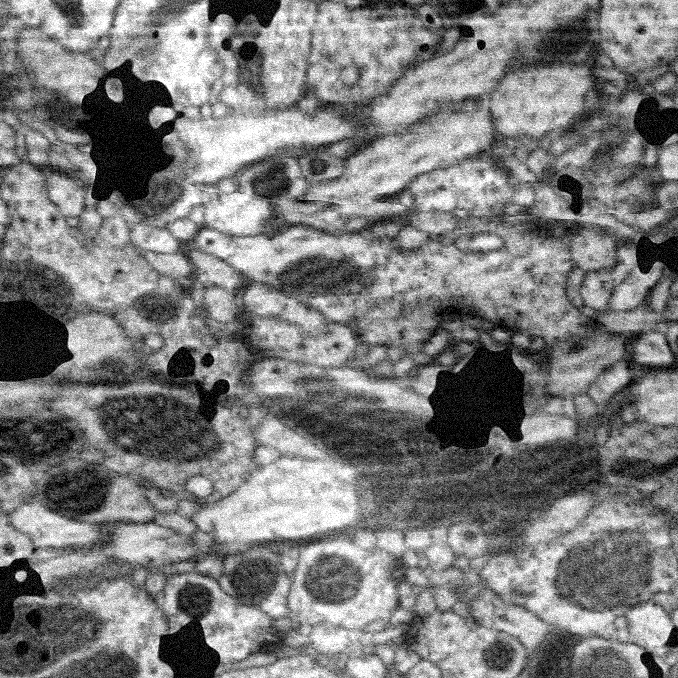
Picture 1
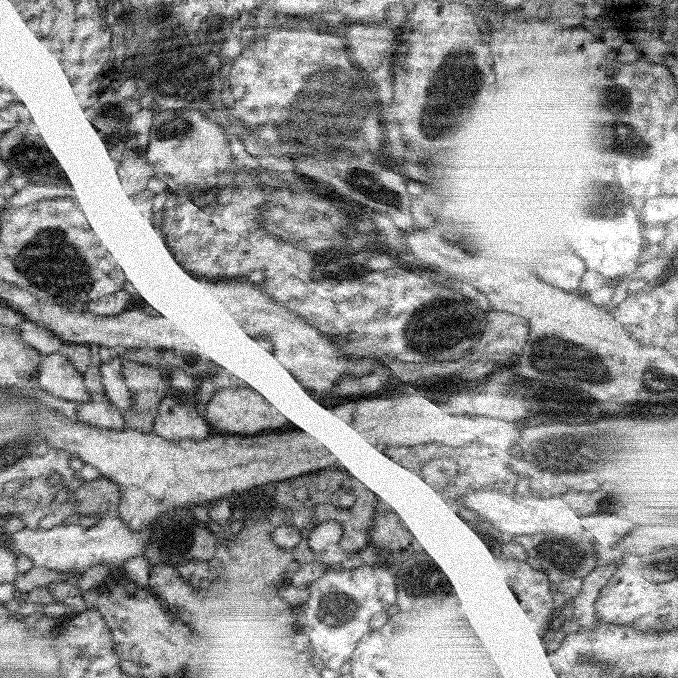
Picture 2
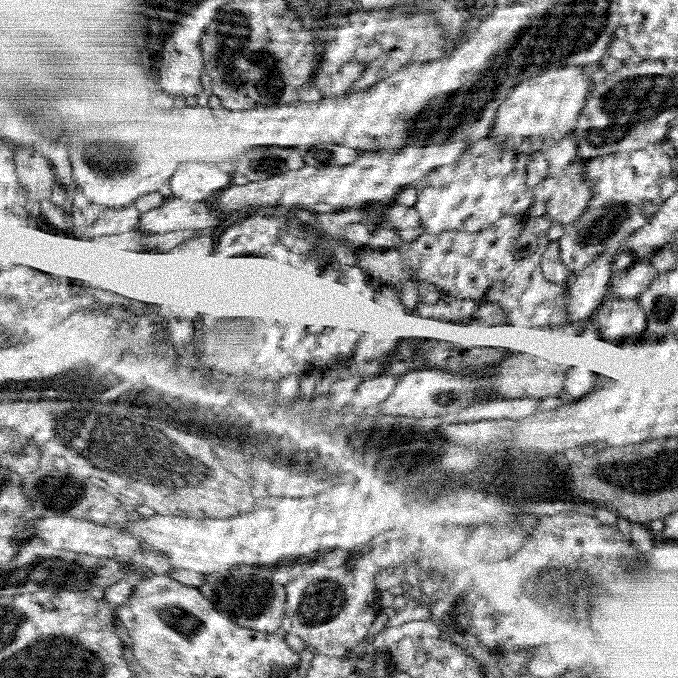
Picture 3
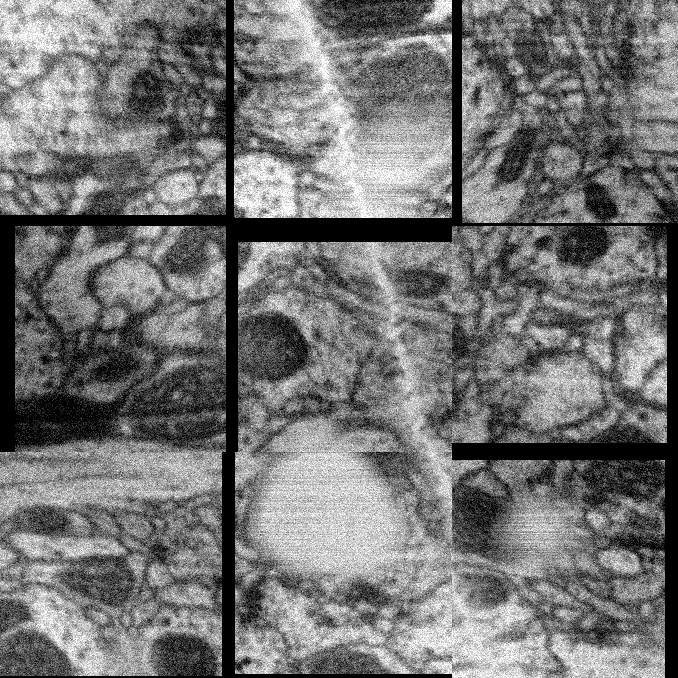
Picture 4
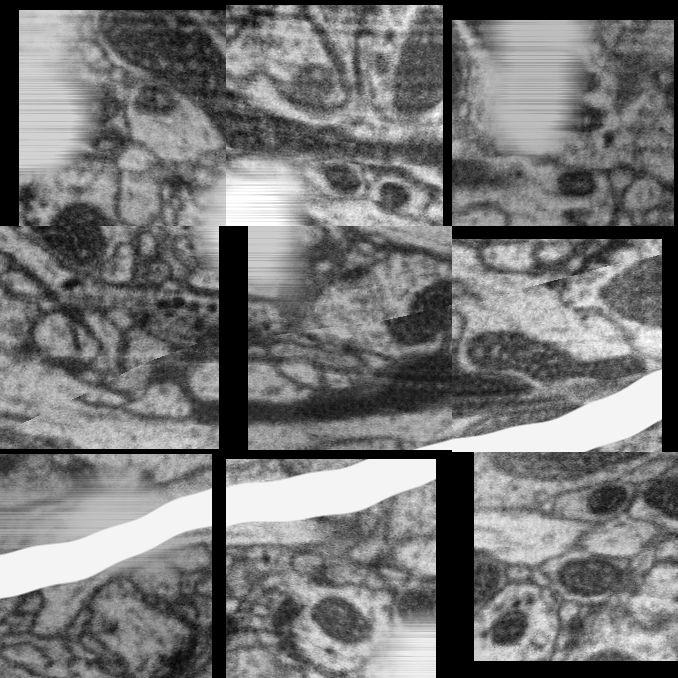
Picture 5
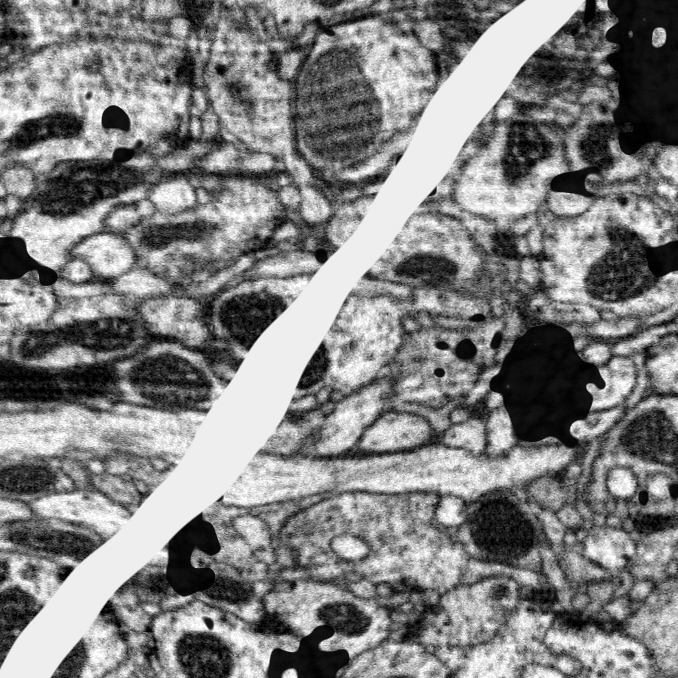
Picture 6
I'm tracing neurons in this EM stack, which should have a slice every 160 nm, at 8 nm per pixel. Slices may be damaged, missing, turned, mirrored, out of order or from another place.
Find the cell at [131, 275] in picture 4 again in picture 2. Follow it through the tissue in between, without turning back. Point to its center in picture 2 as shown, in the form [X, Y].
[566, 271]

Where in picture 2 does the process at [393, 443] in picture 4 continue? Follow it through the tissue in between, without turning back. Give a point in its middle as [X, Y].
[247, 410]

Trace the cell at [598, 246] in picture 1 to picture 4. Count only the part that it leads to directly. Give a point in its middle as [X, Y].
[560, 161]

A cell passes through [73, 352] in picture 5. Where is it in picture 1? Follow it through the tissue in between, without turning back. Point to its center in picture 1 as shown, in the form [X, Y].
[652, 349]

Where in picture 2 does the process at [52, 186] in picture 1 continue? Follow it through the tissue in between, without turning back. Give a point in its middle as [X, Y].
[662, 210]

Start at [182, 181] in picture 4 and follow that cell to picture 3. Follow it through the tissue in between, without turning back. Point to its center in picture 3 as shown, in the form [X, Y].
[196, 181]

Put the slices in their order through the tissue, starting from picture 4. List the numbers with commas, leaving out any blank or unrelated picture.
4, 6, 2, 5, 3, 1

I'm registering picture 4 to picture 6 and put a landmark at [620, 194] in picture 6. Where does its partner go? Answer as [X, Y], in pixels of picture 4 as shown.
[612, 164]

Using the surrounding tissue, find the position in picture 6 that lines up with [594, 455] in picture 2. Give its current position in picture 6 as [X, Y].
[93, 430]

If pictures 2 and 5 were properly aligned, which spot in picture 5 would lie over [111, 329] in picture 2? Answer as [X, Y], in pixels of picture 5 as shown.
[123, 298]

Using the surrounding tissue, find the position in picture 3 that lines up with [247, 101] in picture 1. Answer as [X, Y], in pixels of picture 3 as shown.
[245, 95]

